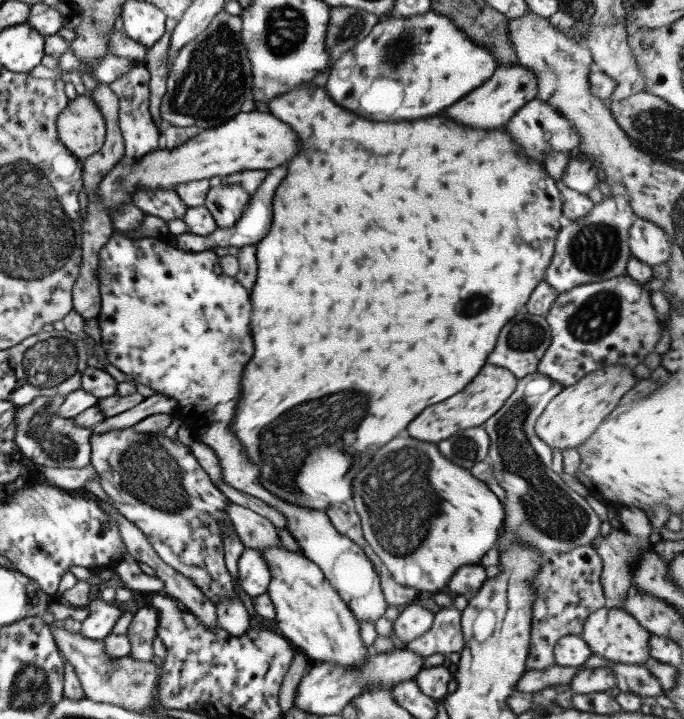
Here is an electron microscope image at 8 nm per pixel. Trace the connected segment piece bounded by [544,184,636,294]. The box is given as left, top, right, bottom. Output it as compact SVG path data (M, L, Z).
M611 184L611 193L603 197L599 203L593 204L587 215L560 227L544 281L559 294L577 285L625 275L626 262L630 255L628 230L635 219L625 188L621 184Z

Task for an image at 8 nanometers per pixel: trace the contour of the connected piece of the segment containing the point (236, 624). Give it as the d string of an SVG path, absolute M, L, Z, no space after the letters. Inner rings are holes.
M237 596L215 602L217 626L231 636L241 636L249 628L249 615Z

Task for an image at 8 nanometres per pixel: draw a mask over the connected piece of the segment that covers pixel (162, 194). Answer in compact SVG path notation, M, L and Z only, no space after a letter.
M137 187L131 193L131 204L144 214L157 216L164 221L181 219L186 211L185 204L173 189Z

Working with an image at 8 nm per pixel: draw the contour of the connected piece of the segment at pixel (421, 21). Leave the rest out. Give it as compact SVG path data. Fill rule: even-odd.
M431 10L423 14L407 16L407 18L388 18L378 20L363 40L359 40L352 48L336 60L330 67L327 80L323 86L331 101L341 108L351 110L357 116L363 118L373 118L375 114L383 122L395 122L395 120L417 120L425 116L433 116L441 112L445 106L457 102L457 96L465 96L467 92L472 92L484 83L495 71L497 64L489 51L474 44L466 34L453 24L446 16L435 13ZM377 82L397 82L401 84L399 92L381 92L385 98L389 98L389 108L385 112L367 112L359 106L359 98Z

